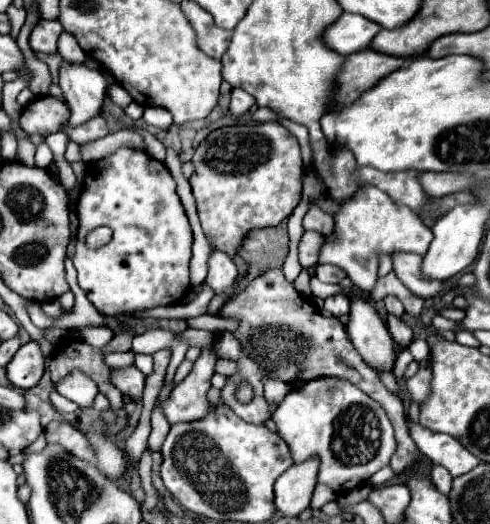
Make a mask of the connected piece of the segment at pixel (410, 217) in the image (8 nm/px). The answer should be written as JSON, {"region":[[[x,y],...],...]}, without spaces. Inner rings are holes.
{"region":[[[362,186],[354,198],[342,202],[340,212],[334,216],[334,222],[334,240],[324,242],[320,250],[320,262],[342,268],[354,286],[366,292],[376,286],[376,260],[380,252],[392,254],[394,250],[404,250],[424,256],[432,242],[430,228],[426,228],[410,208],[394,204],[382,190],[374,186]]]}

